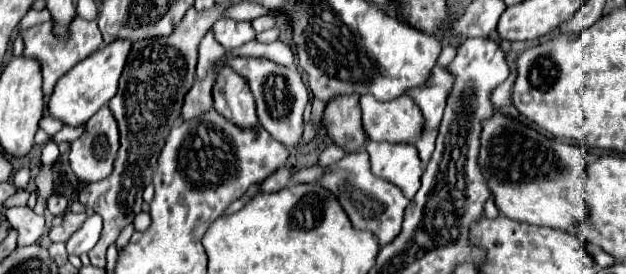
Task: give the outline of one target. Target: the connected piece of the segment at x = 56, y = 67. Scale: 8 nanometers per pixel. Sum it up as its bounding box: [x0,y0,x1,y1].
[23,18,103,90]

